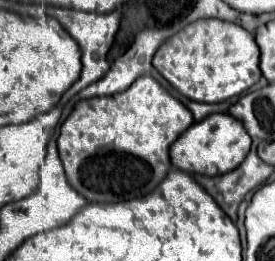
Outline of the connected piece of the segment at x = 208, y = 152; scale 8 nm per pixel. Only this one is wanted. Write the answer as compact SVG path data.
M214 113L206 119L188 127L170 147L172 165L186 173L200 173L200 175L224 175L236 169L238 163L244 161L246 153L250 151L250 135L246 133L244 125L230 117L228 113Z

